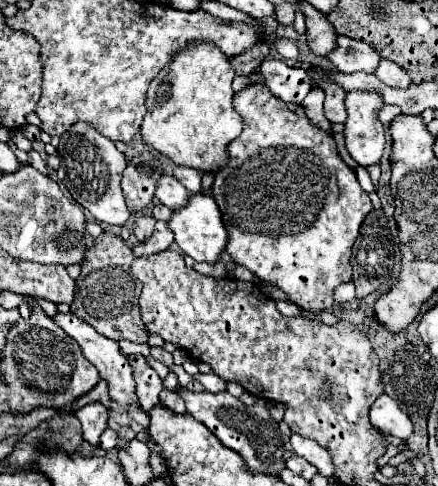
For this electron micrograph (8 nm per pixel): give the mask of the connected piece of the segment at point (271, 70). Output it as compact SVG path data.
M263 60L261 72L257 72L251 82L259 82L259 80L265 80L269 90L277 98L293 104L301 104L309 94L307 90L311 88L307 70L291 68L281 60Z

